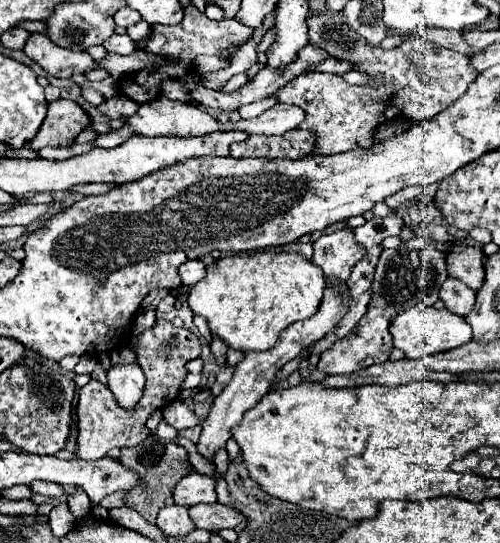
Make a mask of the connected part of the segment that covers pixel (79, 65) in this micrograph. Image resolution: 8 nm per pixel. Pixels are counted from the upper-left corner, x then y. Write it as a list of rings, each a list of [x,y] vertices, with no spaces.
[[[33,33],[27,39],[23,53],[53,77],[71,77],[73,73],[87,73],[95,67],[95,61],[89,53],[63,49],[51,43],[45,33]]]

